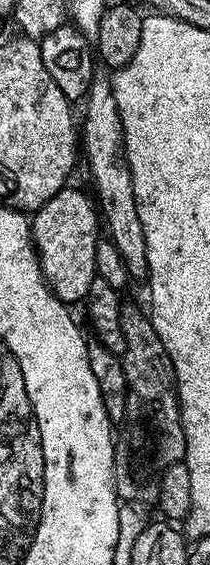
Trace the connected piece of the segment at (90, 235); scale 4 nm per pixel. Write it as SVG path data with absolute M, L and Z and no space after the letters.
M65 188L59 190L41 209L31 215L32 243L36 246L36 255L40 258L40 267L44 280L65 304L83 303L96 279L96 244L102 238L102 218L98 206L91 197L80 190Z

